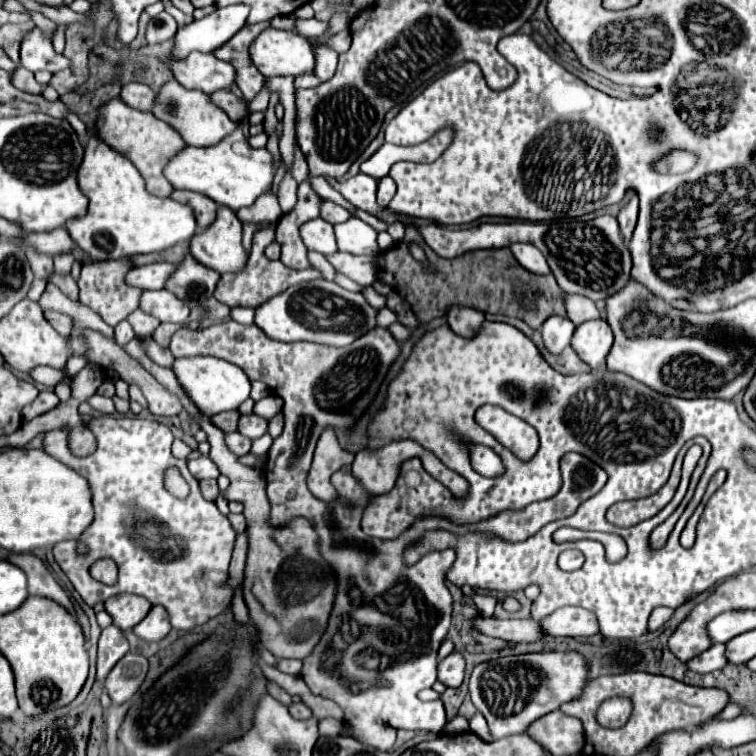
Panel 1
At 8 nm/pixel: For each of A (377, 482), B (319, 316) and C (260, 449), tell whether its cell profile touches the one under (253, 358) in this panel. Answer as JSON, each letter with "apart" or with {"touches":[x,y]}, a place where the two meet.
{"A":{"touches":[359,483]},"B":{"touches":[310,340]},"C":{"touches":[270,446]}}

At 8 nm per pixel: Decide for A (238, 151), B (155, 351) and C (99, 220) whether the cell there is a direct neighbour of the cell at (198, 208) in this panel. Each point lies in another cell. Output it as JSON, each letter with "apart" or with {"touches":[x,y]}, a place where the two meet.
{"A":{"touches":[198,192]},"B":"apart","C":{"touches":[189,207]}}

